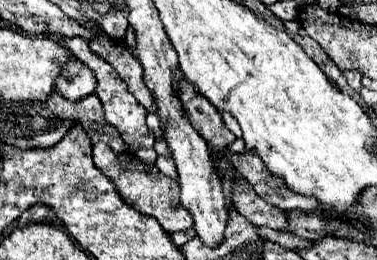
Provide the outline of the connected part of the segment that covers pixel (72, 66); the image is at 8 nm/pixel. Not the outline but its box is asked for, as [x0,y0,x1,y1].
[57,62,95,102]

